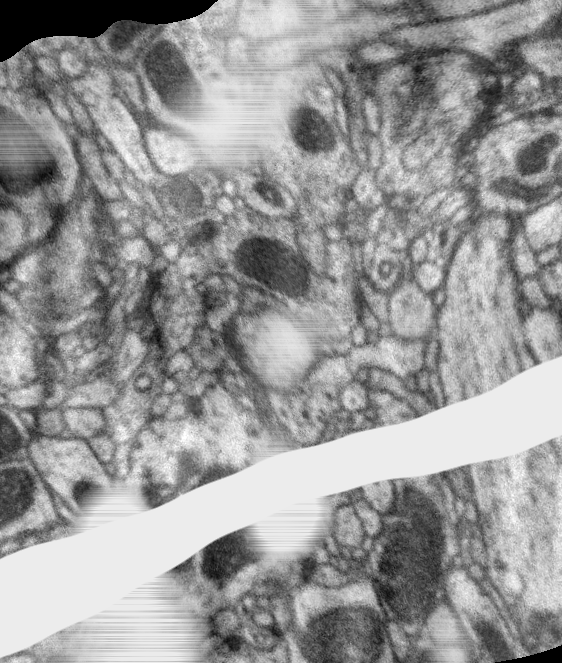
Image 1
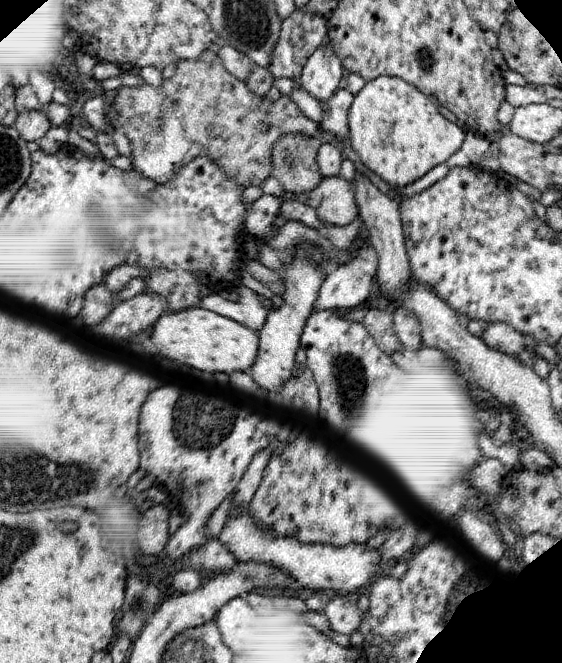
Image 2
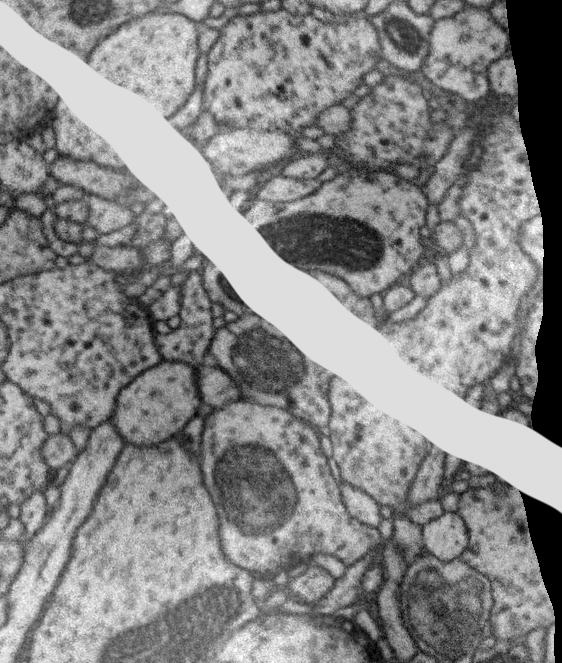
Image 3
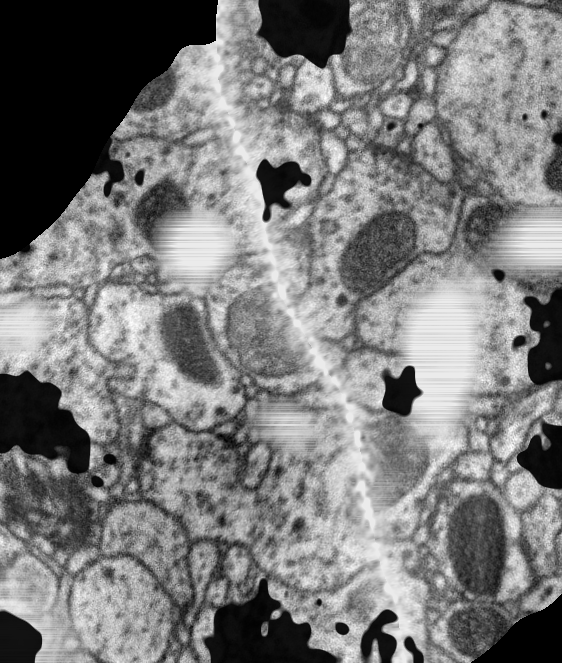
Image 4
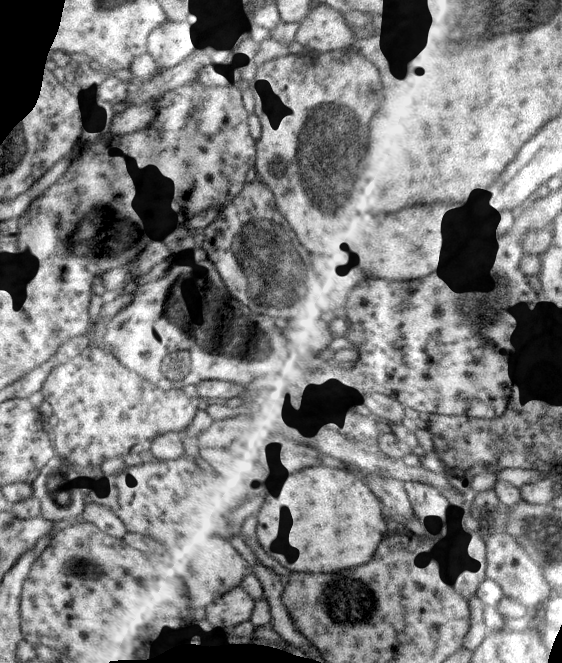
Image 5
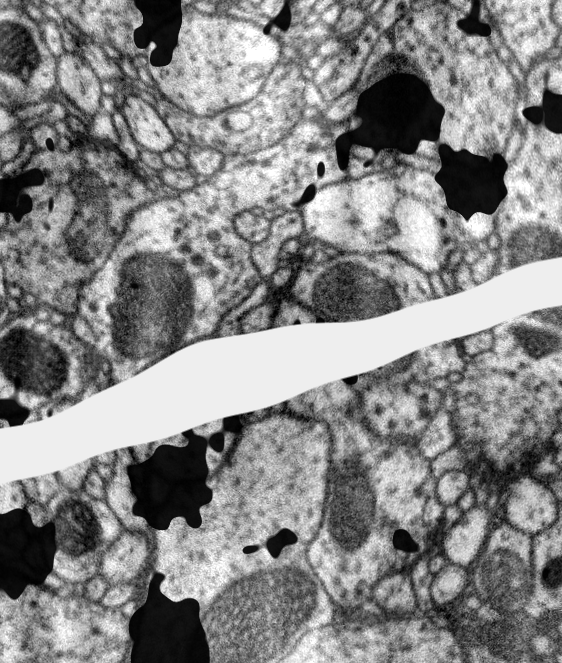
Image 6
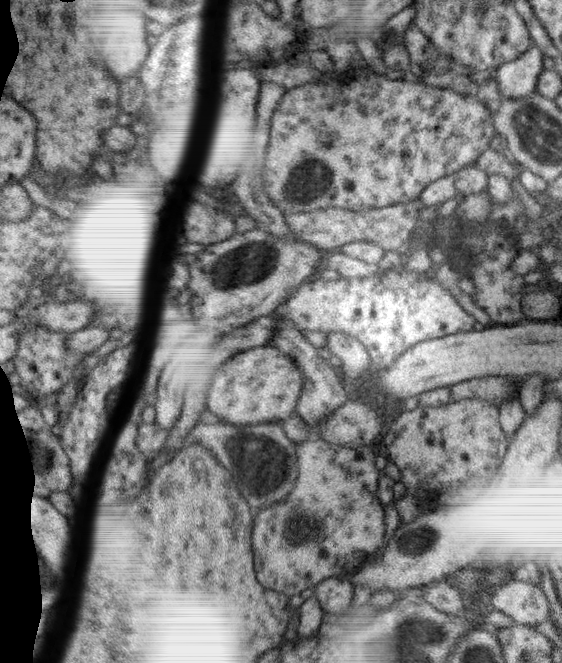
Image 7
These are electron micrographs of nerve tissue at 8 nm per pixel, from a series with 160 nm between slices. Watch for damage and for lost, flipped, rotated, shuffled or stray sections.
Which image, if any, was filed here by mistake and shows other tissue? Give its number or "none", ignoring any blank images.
1

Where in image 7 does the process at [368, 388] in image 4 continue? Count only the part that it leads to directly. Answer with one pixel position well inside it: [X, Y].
[256, 386]

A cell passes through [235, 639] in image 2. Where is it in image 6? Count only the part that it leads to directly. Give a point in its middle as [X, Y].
[532, 506]

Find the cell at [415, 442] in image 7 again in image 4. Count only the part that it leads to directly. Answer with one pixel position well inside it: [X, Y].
[150, 199]

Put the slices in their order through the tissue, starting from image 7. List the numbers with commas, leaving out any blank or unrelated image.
7, 2, 3, 5, 4, 6

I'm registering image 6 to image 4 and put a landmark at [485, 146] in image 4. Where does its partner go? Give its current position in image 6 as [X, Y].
[362, 645]

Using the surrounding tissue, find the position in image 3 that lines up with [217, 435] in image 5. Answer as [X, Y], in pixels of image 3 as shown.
[267, 147]

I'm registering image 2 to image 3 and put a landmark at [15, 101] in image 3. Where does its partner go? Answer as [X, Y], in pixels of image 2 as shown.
[356, 44]

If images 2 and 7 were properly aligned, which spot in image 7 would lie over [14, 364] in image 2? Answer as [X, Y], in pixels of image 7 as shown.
[134, 605]

